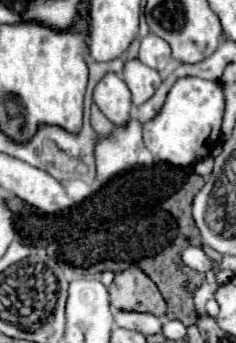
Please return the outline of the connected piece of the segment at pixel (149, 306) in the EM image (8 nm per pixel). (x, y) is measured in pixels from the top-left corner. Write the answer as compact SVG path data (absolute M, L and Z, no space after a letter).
M130 266L128 270L118 272L114 282L108 286L108 290L110 290L110 302L114 308L152 312L156 316L166 314L166 302L158 286L138 266Z

